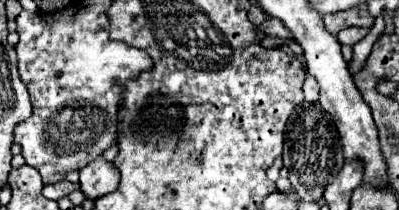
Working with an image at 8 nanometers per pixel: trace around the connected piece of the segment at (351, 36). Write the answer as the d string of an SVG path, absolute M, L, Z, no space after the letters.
M351 26L351 28L343 28L343 30L337 34L337 40L339 40L341 44L349 44L349 46L353 46L353 44L357 44L367 32L369 32L369 28L355 28L355 26Z

